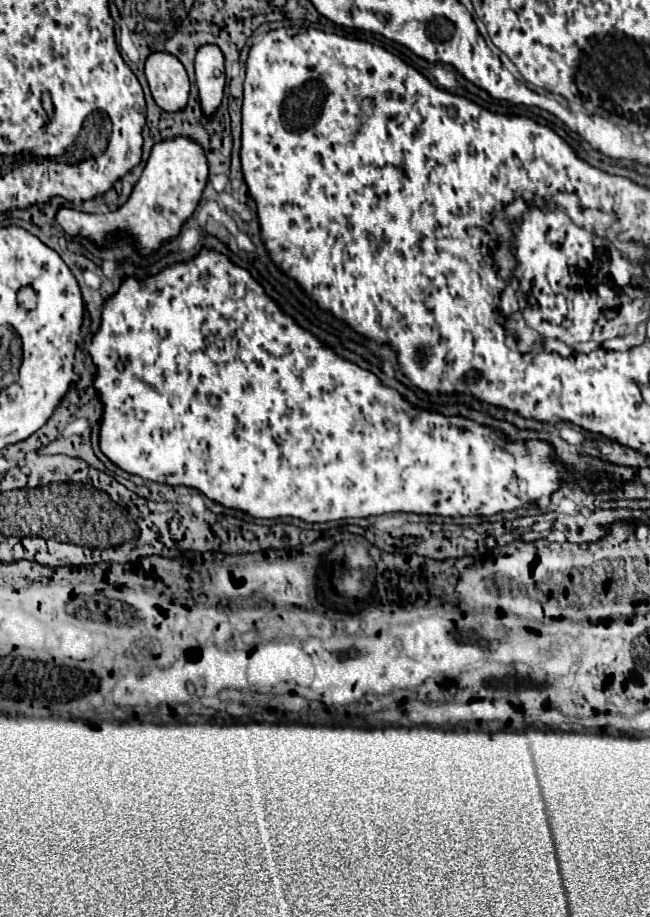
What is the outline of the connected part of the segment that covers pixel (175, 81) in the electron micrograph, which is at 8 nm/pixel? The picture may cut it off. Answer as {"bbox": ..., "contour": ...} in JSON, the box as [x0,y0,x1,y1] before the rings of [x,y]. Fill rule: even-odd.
{"bbox":[145,53,189,113],"contour":[[[153,53],[145,63],[145,75],[155,103],[175,113],[185,109],[189,99],[189,77],[183,65],[169,53]]]}

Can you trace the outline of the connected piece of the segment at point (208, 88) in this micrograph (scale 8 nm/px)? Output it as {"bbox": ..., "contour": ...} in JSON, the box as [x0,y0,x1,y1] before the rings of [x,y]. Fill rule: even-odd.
{"bbox":[195,45,225,117],"contour":[[[203,45],[197,51],[195,75],[197,75],[201,111],[205,117],[211,117],[221,105],[223,87],[225,87],[223,53],[217,45]]]}

